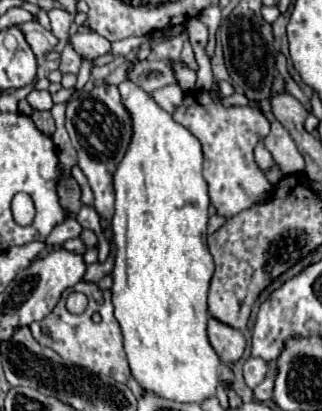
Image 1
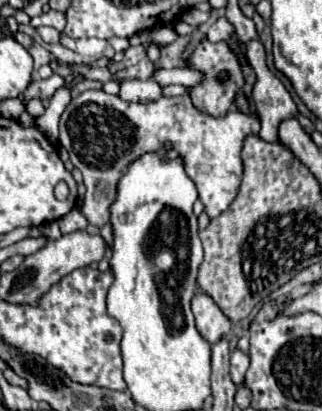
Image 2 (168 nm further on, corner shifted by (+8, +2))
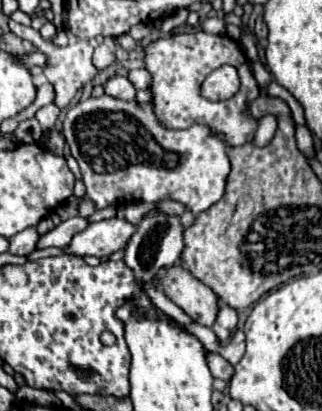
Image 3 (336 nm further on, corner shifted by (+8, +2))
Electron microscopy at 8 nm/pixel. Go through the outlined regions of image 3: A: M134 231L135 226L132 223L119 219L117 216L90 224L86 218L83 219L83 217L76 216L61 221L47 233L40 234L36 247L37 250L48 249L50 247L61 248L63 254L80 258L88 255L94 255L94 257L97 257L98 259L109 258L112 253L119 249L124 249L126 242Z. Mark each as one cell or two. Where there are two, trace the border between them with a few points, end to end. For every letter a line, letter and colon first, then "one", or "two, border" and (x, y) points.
A: two, border (89, 224), (78, 231), (62, 249)

